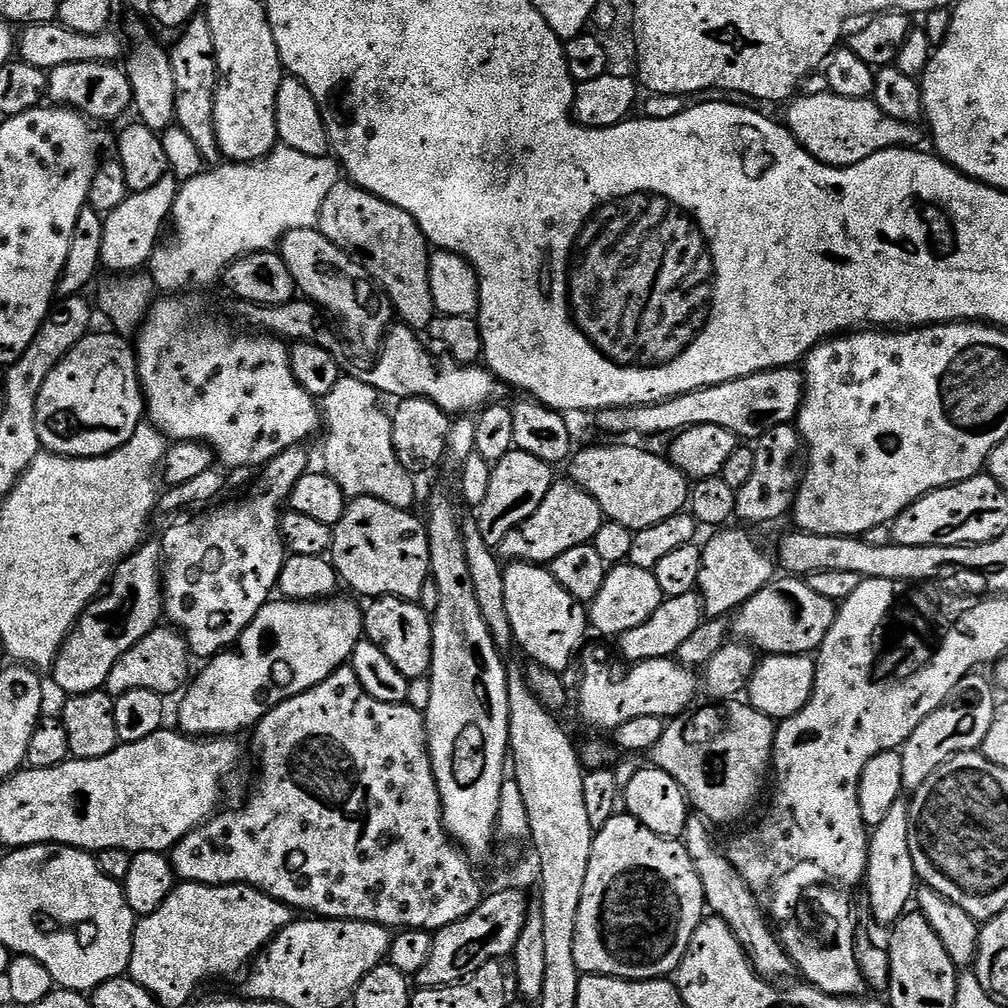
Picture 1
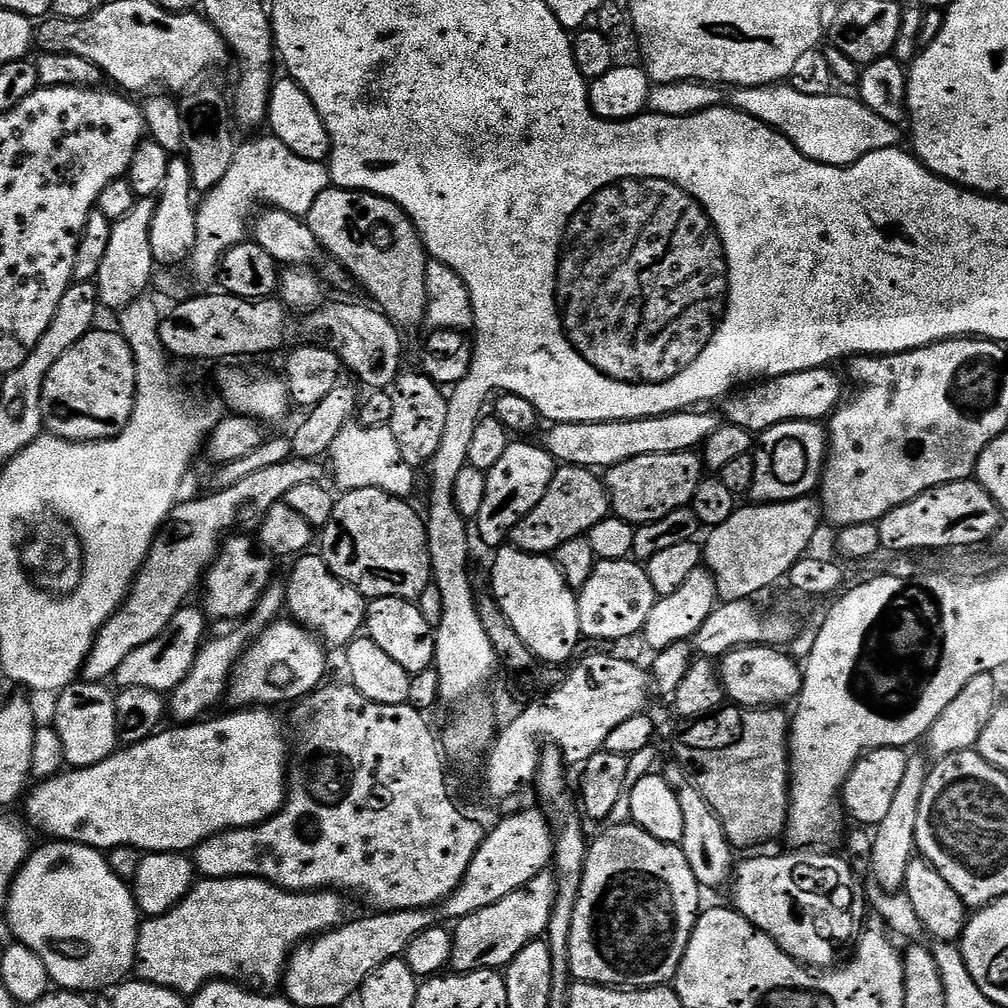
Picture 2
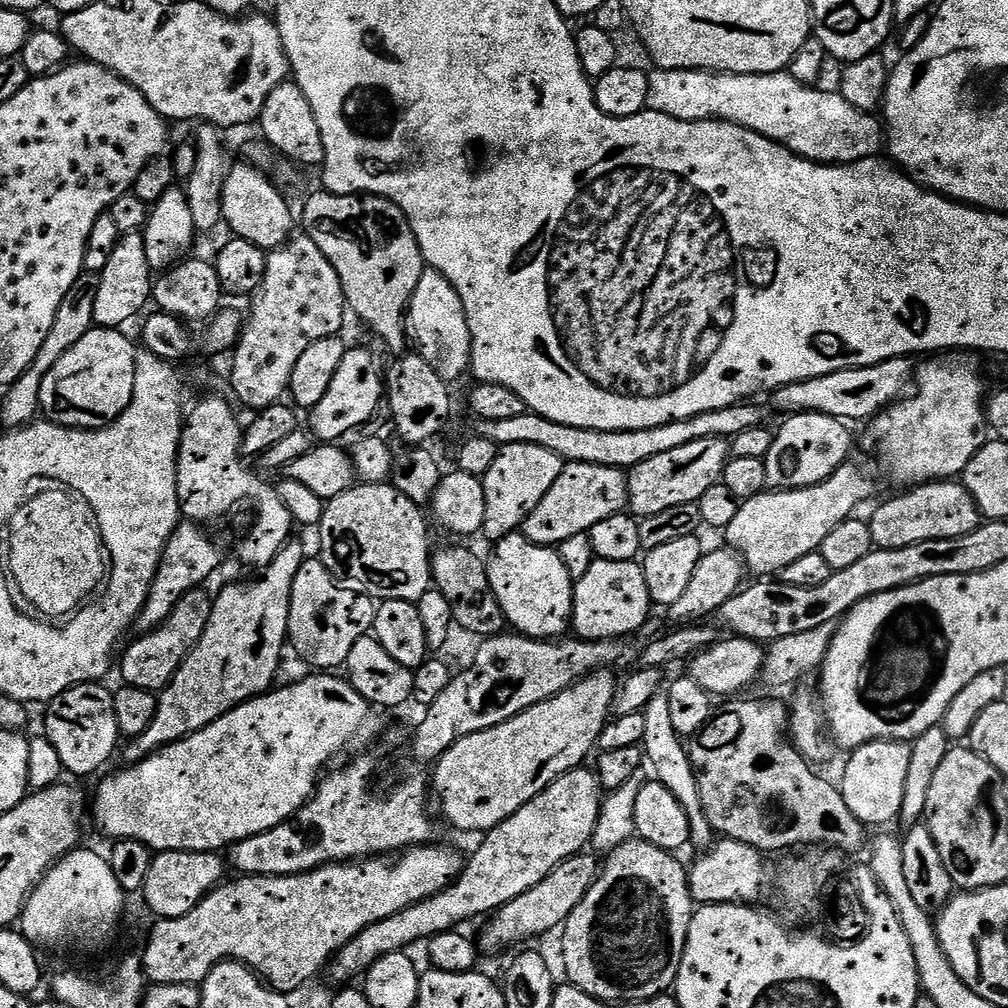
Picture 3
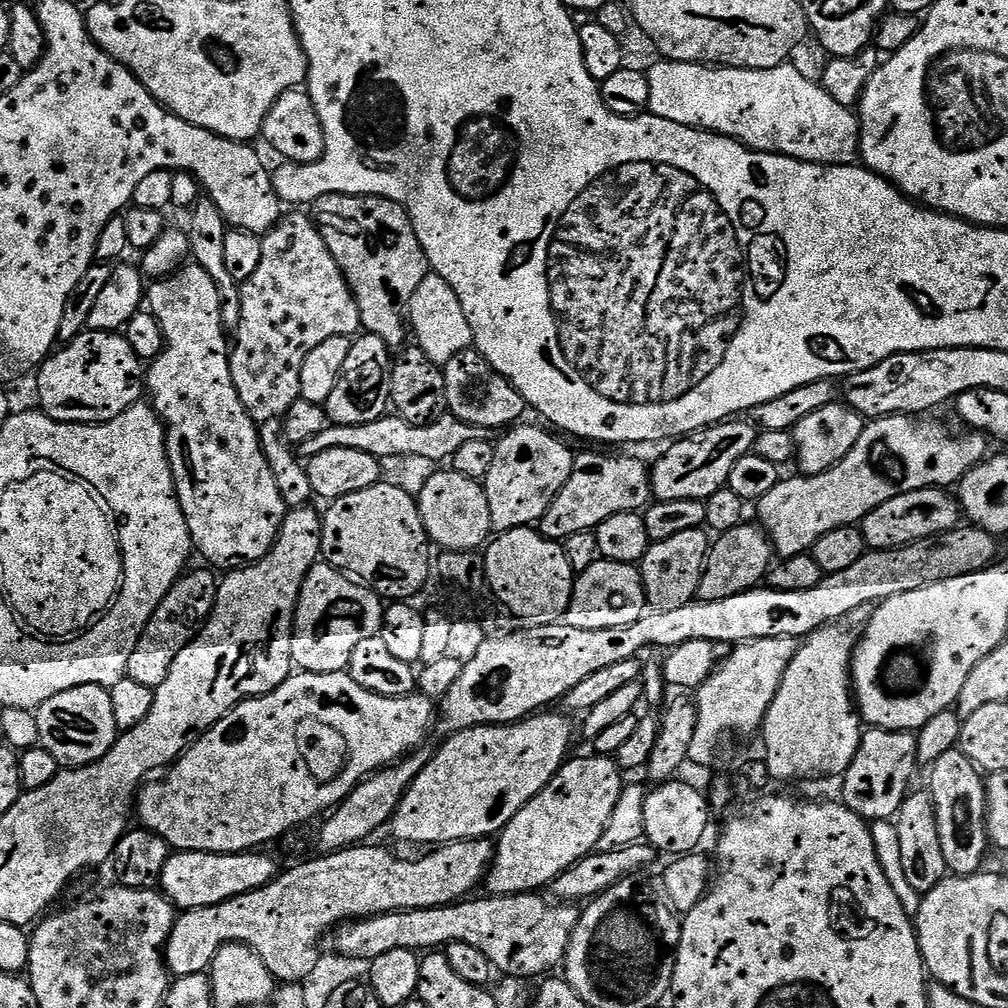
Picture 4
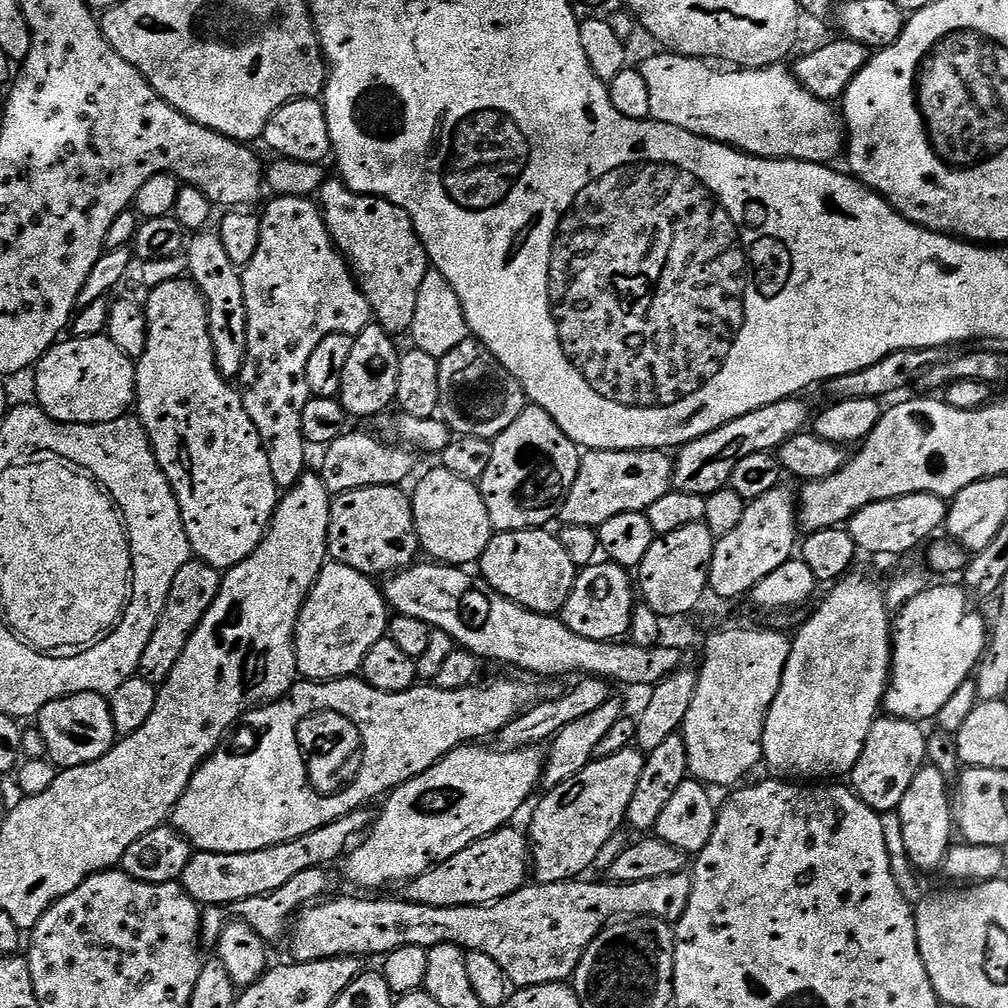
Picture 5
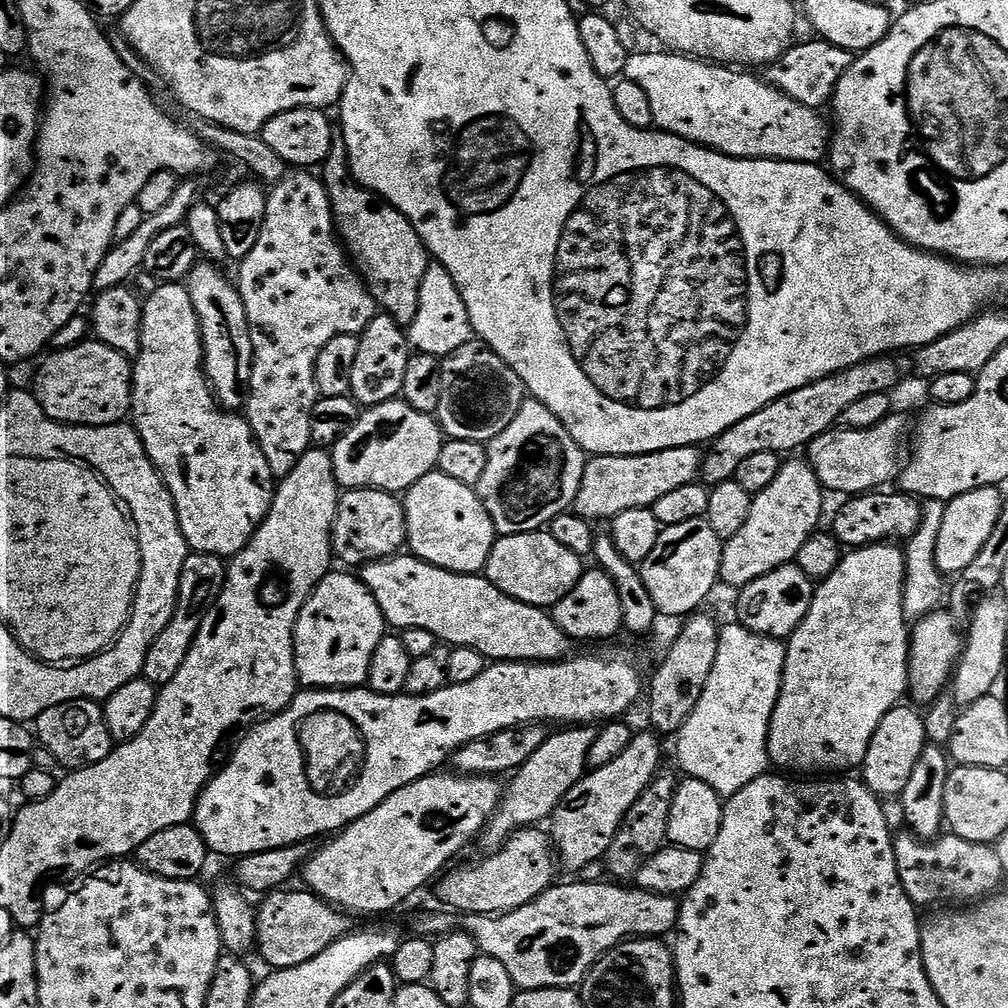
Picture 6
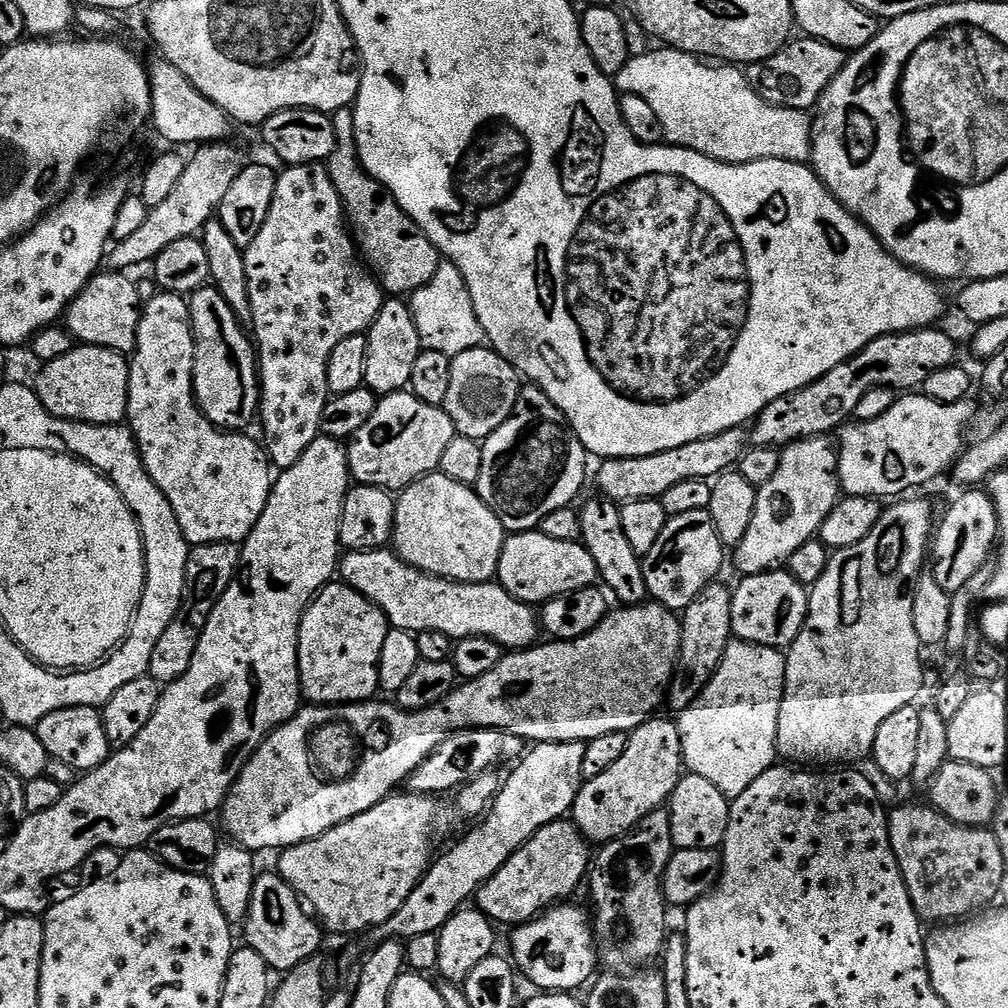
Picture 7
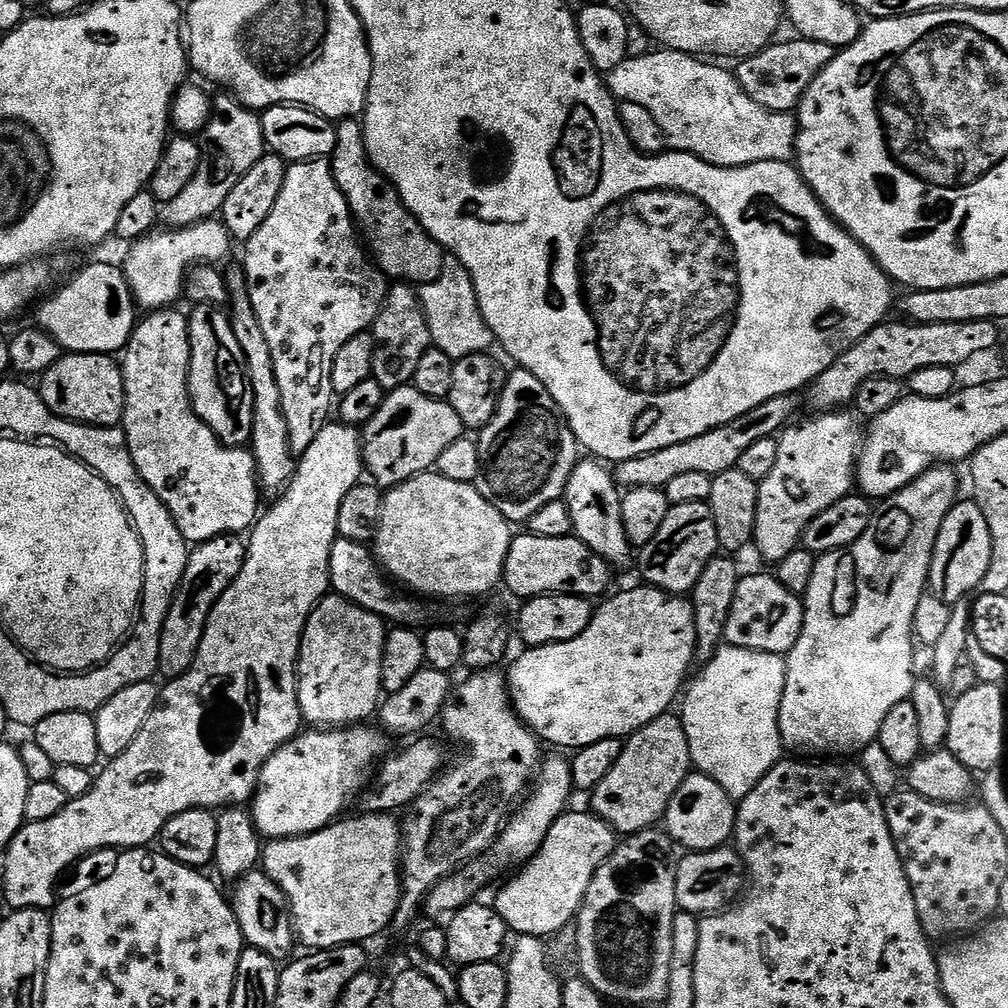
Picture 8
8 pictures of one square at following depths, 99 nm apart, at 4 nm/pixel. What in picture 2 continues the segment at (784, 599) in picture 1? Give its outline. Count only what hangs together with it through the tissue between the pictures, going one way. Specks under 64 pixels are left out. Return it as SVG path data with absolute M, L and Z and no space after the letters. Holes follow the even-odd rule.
M726 600L717 603L716 609L702 622L698 634L694 634L690 641L693 649L704 658L721 658L736 648L767 645L769 648L779 649L781 646L791 645L792 639L798 631L795 624L784 612L767 612L764 608L756 608L757 601Z

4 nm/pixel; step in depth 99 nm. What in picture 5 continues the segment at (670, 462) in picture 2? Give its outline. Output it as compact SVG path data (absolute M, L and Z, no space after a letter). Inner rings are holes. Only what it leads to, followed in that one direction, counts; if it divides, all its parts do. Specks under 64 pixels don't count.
M804 398L779 400L770 406L762 406L750 414L742 414L734 422L726 422L718 430L697 440L691 440L675 453L672 465L672 486L677 492L709 496L725 487L732 479L734 466L742 458L759 452L779 449L791 436L805 431L810 424L808 404Z

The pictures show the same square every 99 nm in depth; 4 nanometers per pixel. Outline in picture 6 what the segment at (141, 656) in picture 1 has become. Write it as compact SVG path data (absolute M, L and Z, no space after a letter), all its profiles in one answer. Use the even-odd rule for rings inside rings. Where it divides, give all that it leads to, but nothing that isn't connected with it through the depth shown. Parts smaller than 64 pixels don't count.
M192 552L188 555L182 566L176 609L170 622L166 622L166 630L158 634L158 638L146 654L143 679L150 681L151 684L163 686L170 682L170 678L174 678L174 674L178 674L182 662L186 662L186 654L190 654L190 646L206 614L212 608L212 603L220 597L220 591L224 588L225 575L226 564L221 557L205 552Z

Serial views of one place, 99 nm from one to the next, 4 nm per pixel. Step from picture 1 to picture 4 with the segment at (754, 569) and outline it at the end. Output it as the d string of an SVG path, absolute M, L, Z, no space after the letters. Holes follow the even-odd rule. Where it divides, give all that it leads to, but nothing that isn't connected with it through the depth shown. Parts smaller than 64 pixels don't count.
M882 416L879 420L865 423L858 442L830 470L817 476L795 474L789 478L781 479L770 494L766 494L755 505L760 515L759 527L768 533L772 541L775 555L780 558L789 556L803 556L812 550L819 539L840 527L853 527L859 525L882 502L890 502L890 498L898 498L898 494L906 494L923 488L951 489L959 485L961 478L970 471L975 464L981 464L989 455L989 441L985 433L975 430L969 431L969 436L959 436L951 432L944 424L939 424L932 418L918 416Z

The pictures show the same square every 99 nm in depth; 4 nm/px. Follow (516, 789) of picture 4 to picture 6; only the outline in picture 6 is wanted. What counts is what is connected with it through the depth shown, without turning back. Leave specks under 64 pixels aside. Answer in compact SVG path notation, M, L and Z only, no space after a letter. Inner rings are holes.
M440 775L424 776L410 782L410 786L402 786L402 790L390 794L390 798L370 810L370 814L335 833L325 848L317 847L302 869L302 877L308 883L305 885L327 904L334 904L349 914L357 912L360 916L392 912L419 888L426 887L428 883L431 885L453 863L452 856L458 855L484 831L484 825L499 806L502 795L500 780L490 776Z

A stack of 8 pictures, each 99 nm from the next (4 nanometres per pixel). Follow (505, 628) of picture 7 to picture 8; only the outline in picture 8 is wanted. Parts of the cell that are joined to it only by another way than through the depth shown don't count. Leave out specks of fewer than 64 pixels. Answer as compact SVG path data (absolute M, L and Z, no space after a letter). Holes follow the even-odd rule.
M338 538L330 550L330 578L328 582L335 595L370 610L385 622L393 620L391 623L396 626L420 626L424 620L424 608L420 605L423 603L393 587L389 577L382 571L375 555L370 551L368 544L359 544L353 540Z

